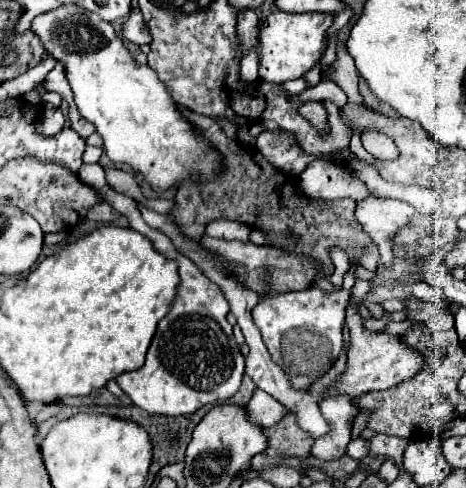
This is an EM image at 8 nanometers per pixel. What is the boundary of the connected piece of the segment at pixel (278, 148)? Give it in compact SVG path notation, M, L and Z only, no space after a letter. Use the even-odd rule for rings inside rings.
M283 130L279 133L264 131L256 137L256 150L259 150L269 164L273 164L277 170L299 176L311 160L315 160L311 154L305 154L291 132Z

